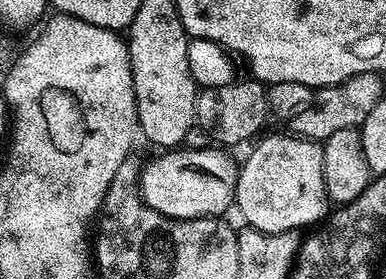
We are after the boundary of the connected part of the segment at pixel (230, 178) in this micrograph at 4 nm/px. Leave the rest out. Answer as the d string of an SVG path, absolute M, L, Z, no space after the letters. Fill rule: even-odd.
M172 148L161 158L153 162L144 162L140 172L140 195L144 203L154 208L159 214L165 214L167 218L212 218L223 212L227 206L233 205L236 196L237 163L232 163L220 148L207 150L189 150L187 148Z

